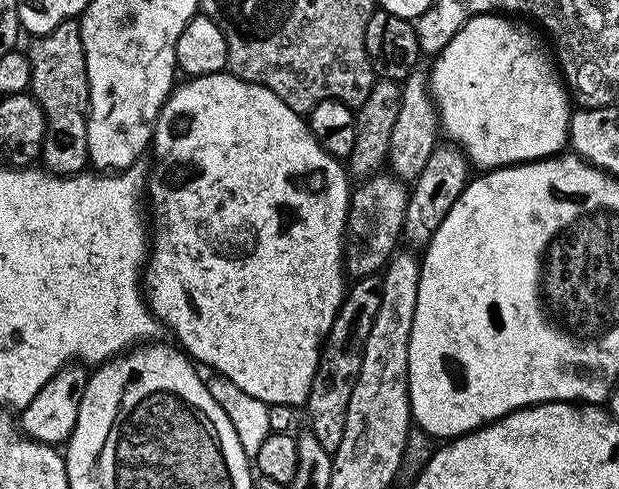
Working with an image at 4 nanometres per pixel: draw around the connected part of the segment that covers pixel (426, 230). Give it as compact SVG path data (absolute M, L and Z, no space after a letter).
M438 145L434 149L427 165L423 165L423 173L419 173L419 177L412 180L409 187L407 213L401 226L401 233L404 242L410 248L424 249L429 246L435 229L439 229L439 225L443 225L443 217L447 217L447 213L451 213L451 205L455 205L455 201L459 201L470 178L471 164L465 158L465 153L460 147Z

